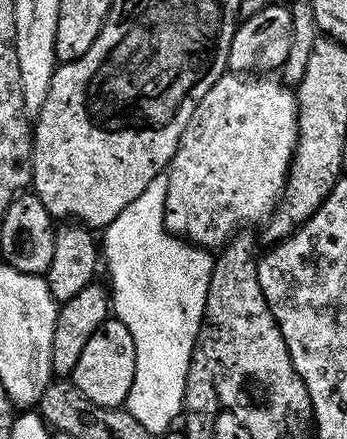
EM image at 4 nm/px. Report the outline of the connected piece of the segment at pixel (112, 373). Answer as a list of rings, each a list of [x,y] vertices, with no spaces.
[[[118,318],[105,319],[98,329],[94,329],[94,337],[86,341],[70,379],[95,407],[123,408],[134,381],[134,337],[130,337],[130,329],[126,329]]]

